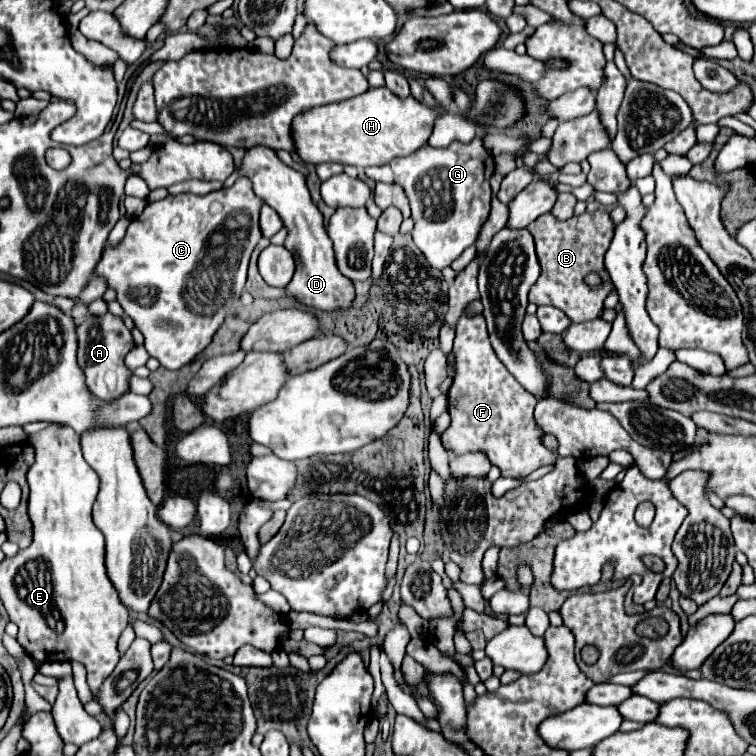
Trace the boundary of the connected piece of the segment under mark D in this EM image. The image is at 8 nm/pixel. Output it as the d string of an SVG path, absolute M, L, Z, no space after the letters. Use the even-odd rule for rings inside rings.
M267 146L249 148L243 158L241 168L235 170L225 180L223 187L231 187L238 175L247 176L251 180L253 192L279 214L279 218L283 220L283 228L287 230L287 238L285 238L283 246L293 256L297 256L297 260L295 260L297 268L295 268L293 280L285 288L285 294L305 306L321 310L321 312L335 312L335 310L351 308L351 304L355 300L355 286L351 280L347 280L337 270L331 240L323 226L323 214L319 212L319 208L313 204L313 200L309 196L305 176L301 172L293 170L291 166L283 164L277 158L277 154Z

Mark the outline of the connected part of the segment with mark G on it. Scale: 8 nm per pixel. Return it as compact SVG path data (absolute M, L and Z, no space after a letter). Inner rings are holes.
M479 124L475 138L467 144L455 140L447 148L423 146L411 156L391 160L395 184L403 186L411 202L411 216L415 220L415 228L411 232L413 242L437 270L447 268L465 248L473 246L479 238L481 226L489 218L489 178L493 176L493 156L483 144L485 136L487 128Z

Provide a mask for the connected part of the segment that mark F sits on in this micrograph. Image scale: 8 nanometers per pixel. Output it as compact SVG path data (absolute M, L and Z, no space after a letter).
M483 316L461 318L457 322L453 354L455 354L455 364L457 364L457 376L455 376L453 386L449 390L451 424L441 434L441 442L443 442L445 450L451 452L451 454L465 454L465 452L481 450L489 456L491 464L501 468L501 476L511 476L511 478L525 478L533 470L537 470L539 466L555 464L557 456L541 444L541 430L535 426L535 420L533 420L533 408L537 404L537 398L531 396L507 372L507 368L503 368L503 362L497 360L497 356L491 348L491 342L487 338L487 328L485 328L485 318Z

